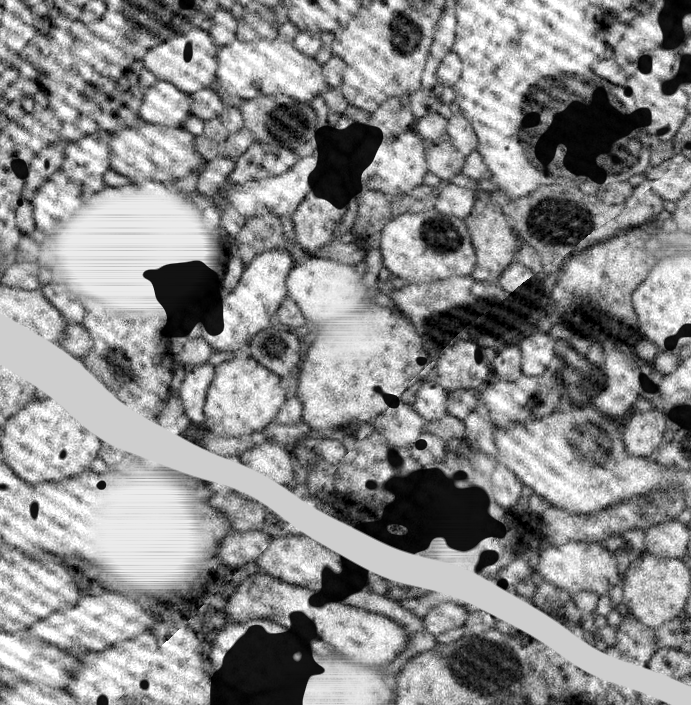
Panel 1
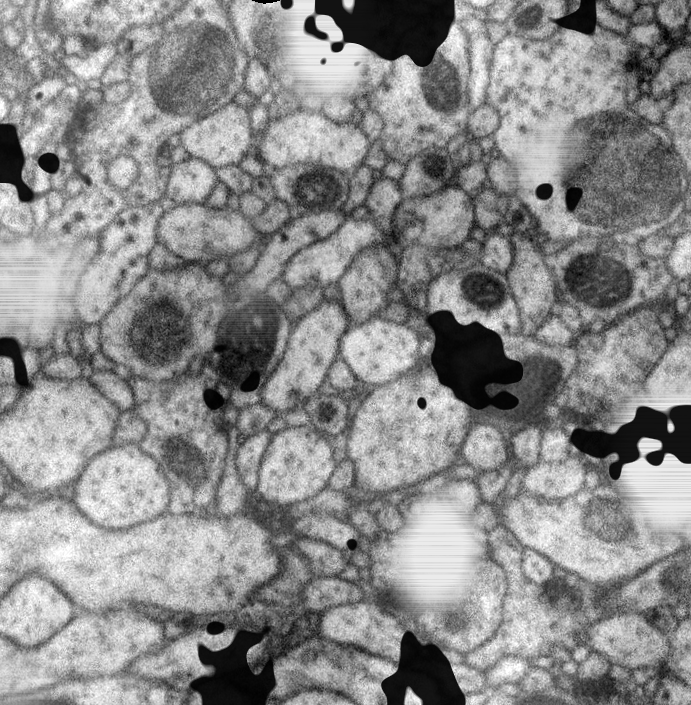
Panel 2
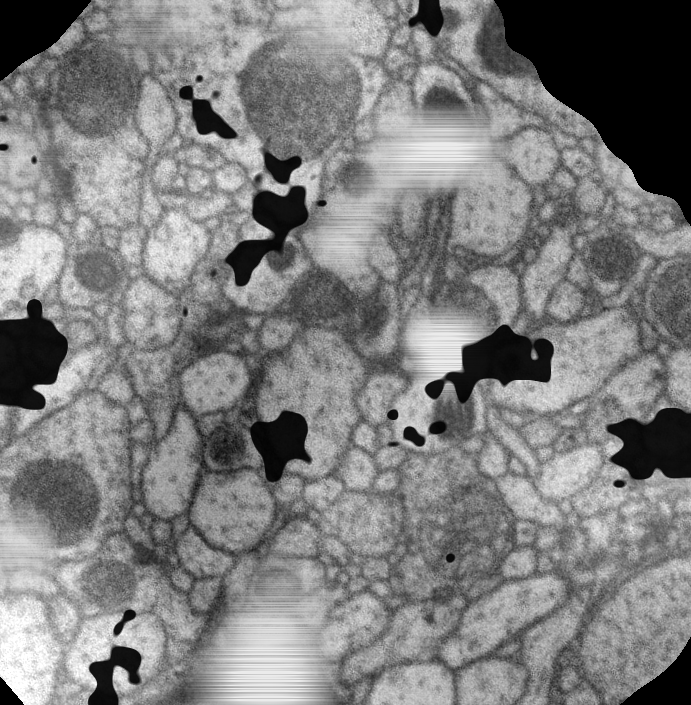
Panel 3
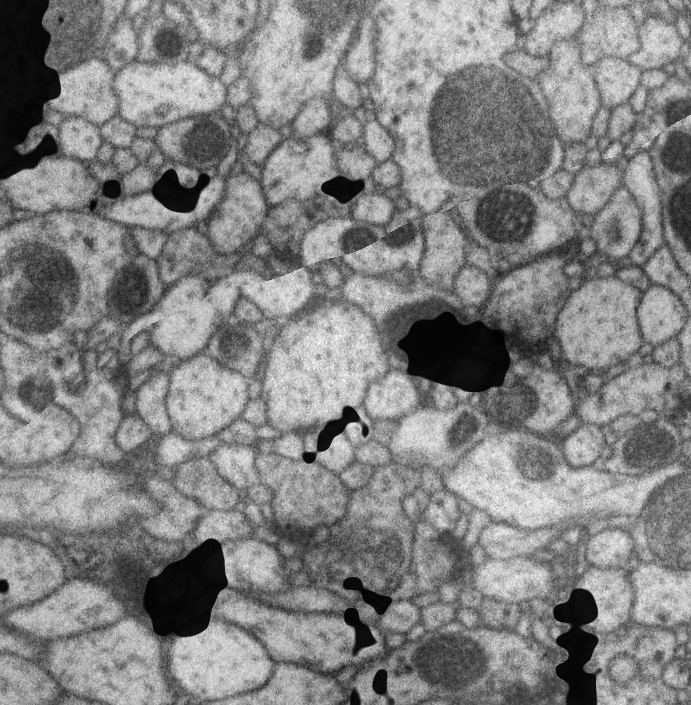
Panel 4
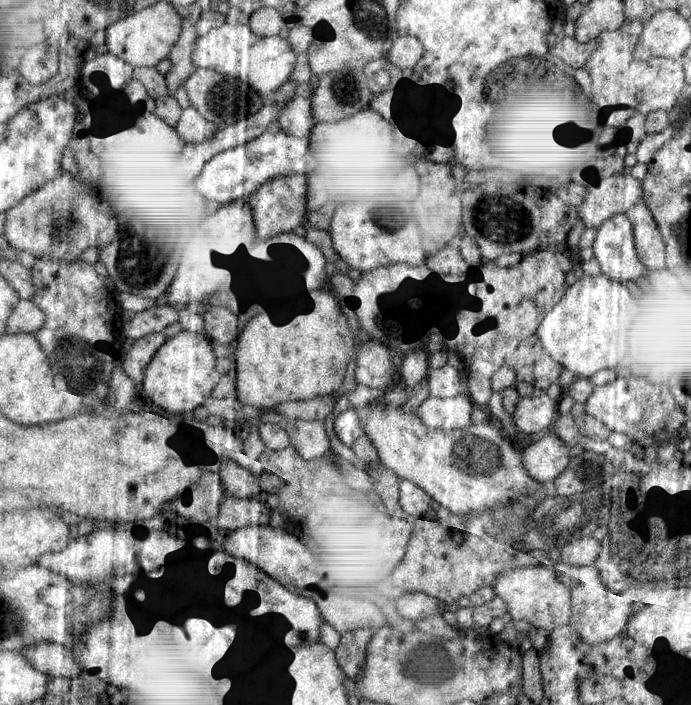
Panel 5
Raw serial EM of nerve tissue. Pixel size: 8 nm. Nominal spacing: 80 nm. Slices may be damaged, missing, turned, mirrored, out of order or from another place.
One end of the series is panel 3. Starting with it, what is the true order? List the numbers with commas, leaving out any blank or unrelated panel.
3, 4, 1, 2, 5

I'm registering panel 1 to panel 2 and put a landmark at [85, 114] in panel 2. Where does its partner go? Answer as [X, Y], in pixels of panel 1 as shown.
[56, 33]

